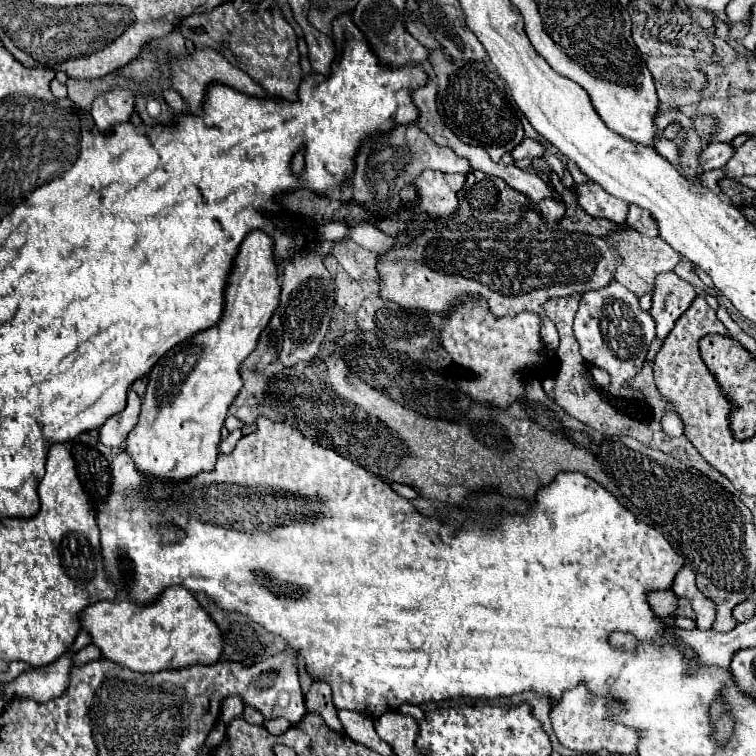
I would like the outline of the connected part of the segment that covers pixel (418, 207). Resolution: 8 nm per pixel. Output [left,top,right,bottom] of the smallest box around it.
[412,171,466,219]

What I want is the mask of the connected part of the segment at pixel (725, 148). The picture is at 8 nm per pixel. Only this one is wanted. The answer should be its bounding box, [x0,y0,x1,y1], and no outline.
[700,143,734,171]

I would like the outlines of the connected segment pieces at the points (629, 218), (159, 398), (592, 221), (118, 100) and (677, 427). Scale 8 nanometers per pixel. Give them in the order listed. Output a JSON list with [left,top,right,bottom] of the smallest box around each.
[[626,205,658,237],[126,231,280,481],[556,189,618,237],[92,89,134,135],[662,411,682,437]]

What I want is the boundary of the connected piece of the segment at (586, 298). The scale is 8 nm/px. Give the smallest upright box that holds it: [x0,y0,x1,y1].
[574,281,656,401]

